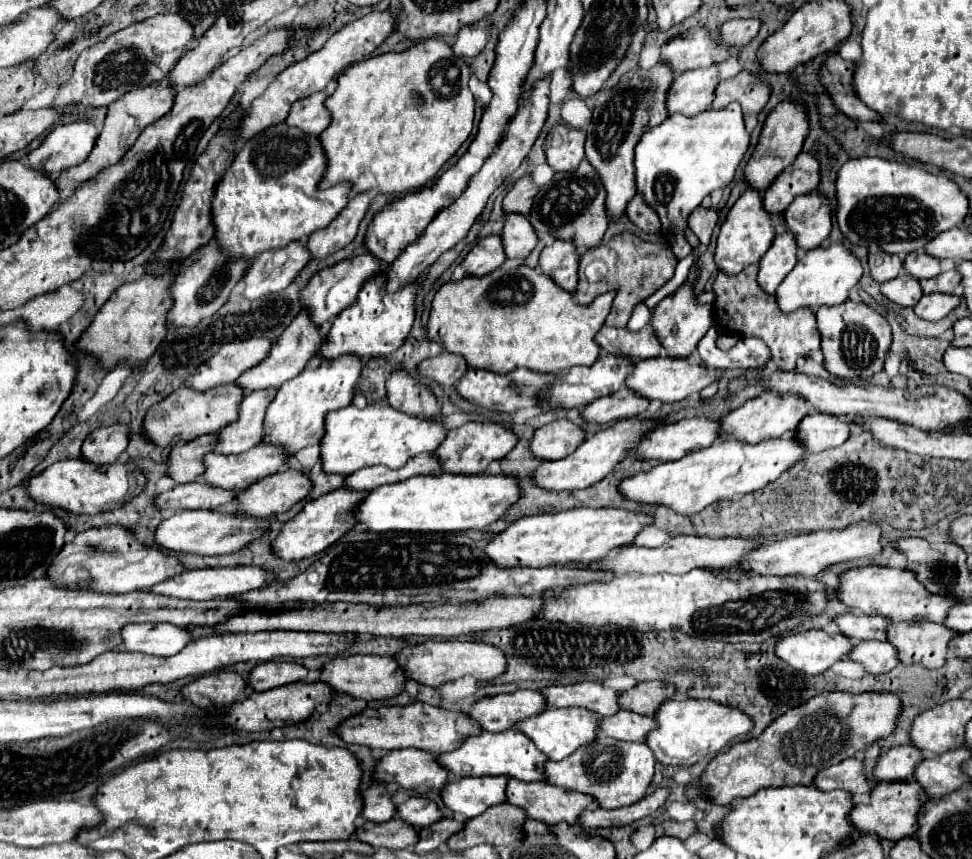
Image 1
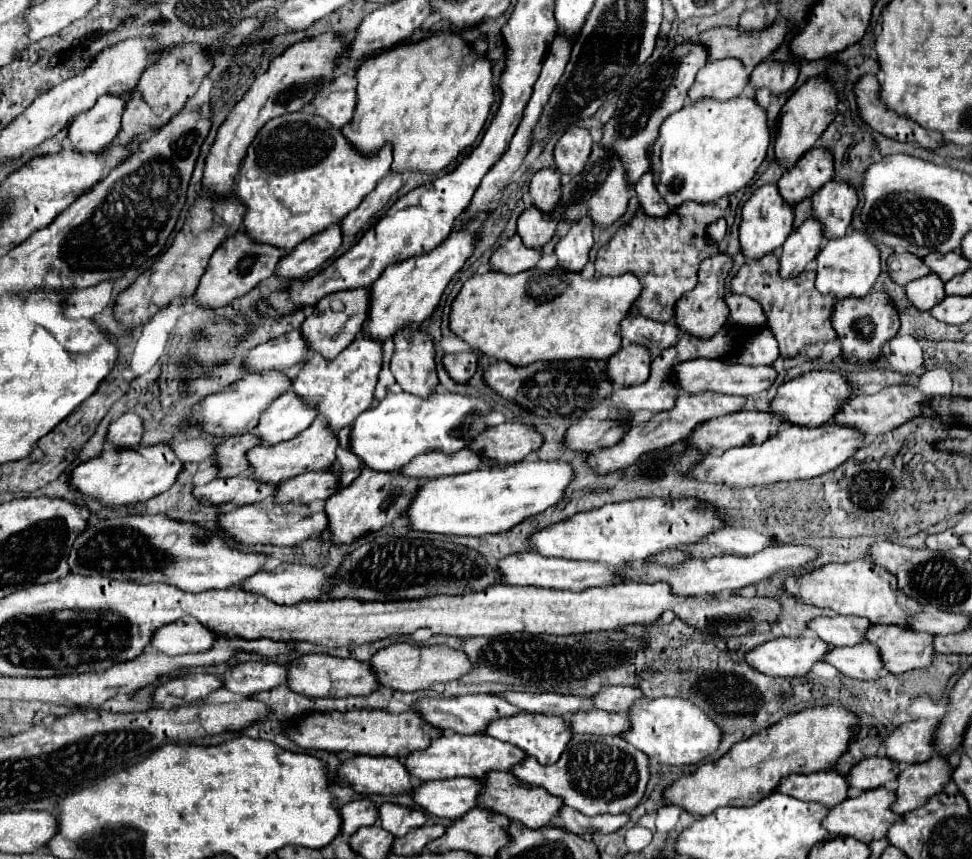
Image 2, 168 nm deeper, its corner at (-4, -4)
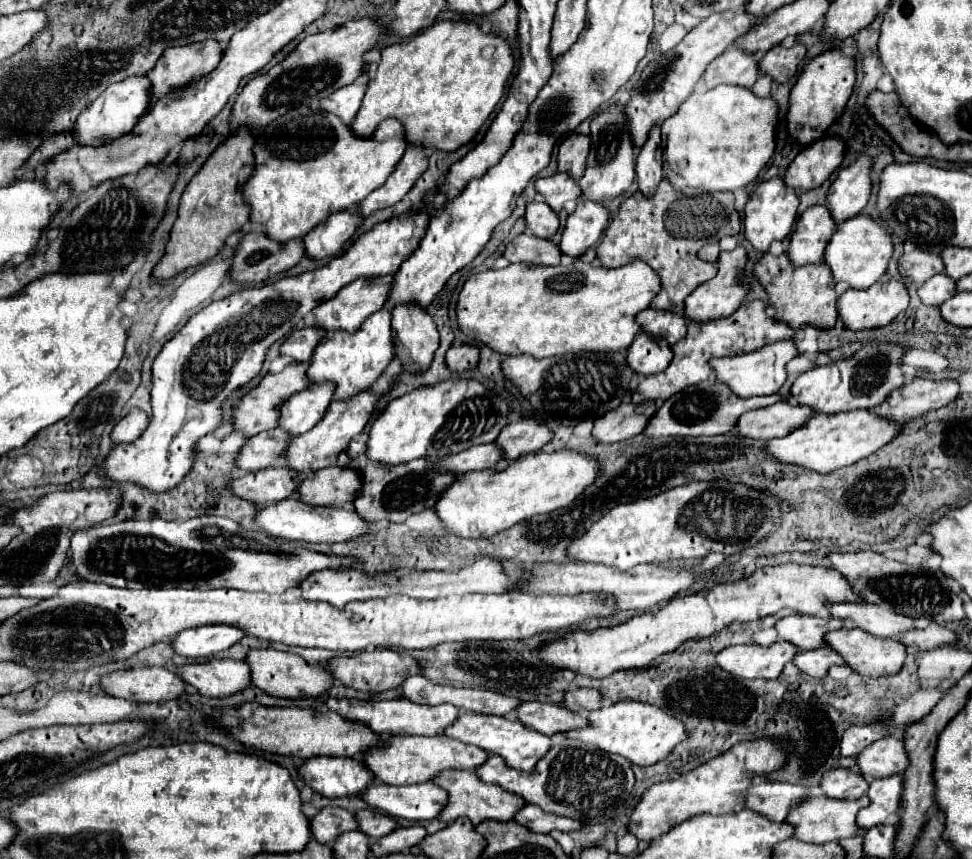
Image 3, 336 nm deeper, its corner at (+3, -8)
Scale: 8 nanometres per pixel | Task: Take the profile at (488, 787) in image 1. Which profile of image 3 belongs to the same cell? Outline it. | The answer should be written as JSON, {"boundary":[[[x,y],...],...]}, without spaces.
{"boundary":[[[425,781],[423,785],[371,785],[361,793],[361,797],[375,809],[385,811],[391,817],[407,819],[407,821],[423,821],[437,819],[447,805],[447,791],[433,781]]]}

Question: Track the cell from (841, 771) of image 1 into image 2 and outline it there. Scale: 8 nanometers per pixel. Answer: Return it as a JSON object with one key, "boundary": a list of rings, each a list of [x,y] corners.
{"boundary":[[[818,771],[808,775],[792,773],[784,777],[774,791],[796,797],[800,801],[808,801],[808,803],[812,801],[832,807],[848,797],[848,783],[844,775],[834,771]]]}

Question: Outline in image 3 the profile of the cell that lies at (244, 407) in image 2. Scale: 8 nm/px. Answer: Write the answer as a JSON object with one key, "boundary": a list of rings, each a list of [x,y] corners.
{"boundary":[[[291,363],[287,365],[281,373],[267,373],[261,383],[251,389],[245,397],[241,397],[241,401],[235,407],[235,417],[233,417],[233,429],[241,431],[245,437],[251,437],[255,433],[267,431],[267,429],[275,429],[277,427],[277,419],[279,419],[279,405],[283,405],[293,393],[299,393],[303,389],[309,387],[309,379],[305,375],[309,363]]]}

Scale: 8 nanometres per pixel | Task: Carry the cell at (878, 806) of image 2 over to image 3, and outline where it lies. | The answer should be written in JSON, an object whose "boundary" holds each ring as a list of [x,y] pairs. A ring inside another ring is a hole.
{"boundary":[[[811,795],[807,801],[803,801],[799,807],[791,809],[785,821],[789,821],[795,827],[795,837],[805,843],[829,843],[829,841],[841,841],[845,837],[857,837],[861,833],[861,827],[857,825],[857,811],[861,807],[867,807],[867,795],[855,801],[847,799],[829,799],[827,795]],[[823,839],[823,841],[815,841]]]}

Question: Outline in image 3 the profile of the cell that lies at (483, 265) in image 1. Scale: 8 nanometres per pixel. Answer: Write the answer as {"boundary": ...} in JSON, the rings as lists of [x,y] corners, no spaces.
{"boundary":[[[531,233],[517,235],[507,247],[503,257],[509,263],[525,263],[525,265],[559,265],[561,253],[559,247],[547,239],[533,237]]]}

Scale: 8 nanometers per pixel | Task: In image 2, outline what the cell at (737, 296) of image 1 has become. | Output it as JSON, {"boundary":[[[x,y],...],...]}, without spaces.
{"boundary":[[[768,253],[760,259],[752,259],[732,279],[732,291],[748,295],[764,307],[768,325],[774,331],[774,337],[780,343],[780,353],[784,357],[796,355],[808,343],[832,341],[836,337],[836,331],[832,329],[832,309],[836,297],[832,293],[818,293],[818,289],[814,287],[814,269],[806,269],[792,279],[782,279],[778,269],[780,263],[774,253]]]}

